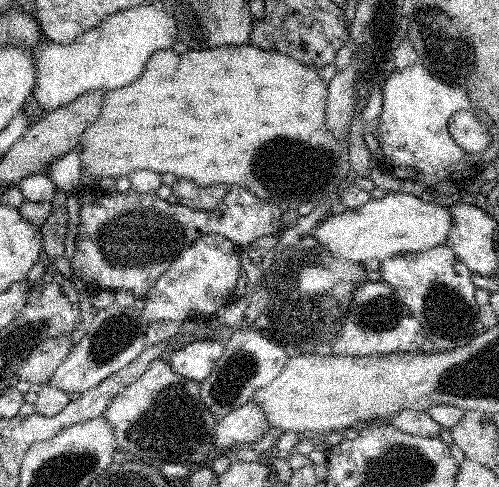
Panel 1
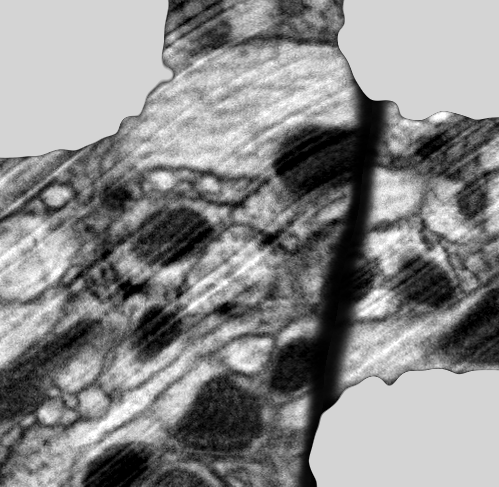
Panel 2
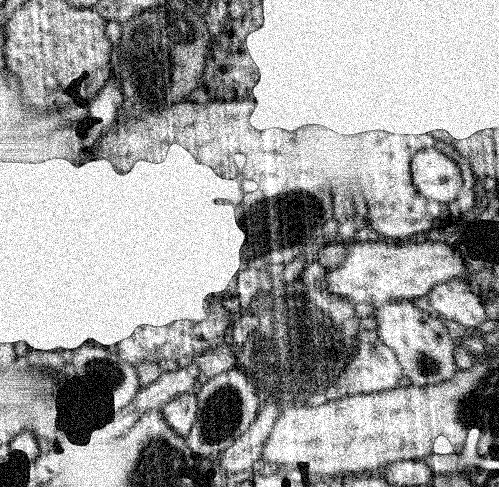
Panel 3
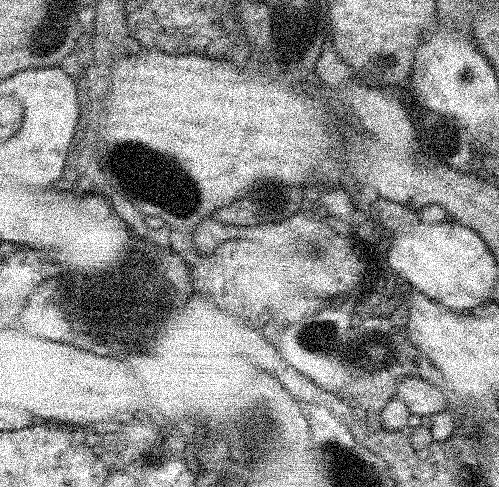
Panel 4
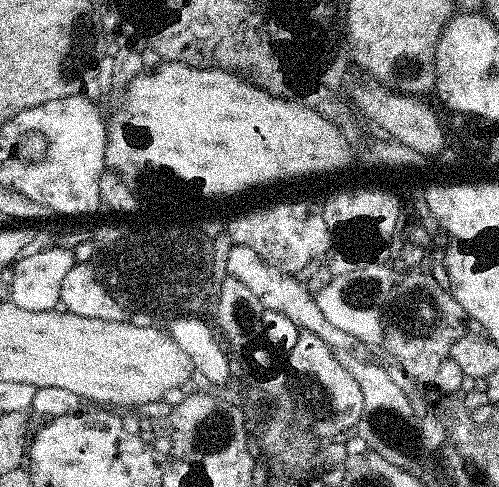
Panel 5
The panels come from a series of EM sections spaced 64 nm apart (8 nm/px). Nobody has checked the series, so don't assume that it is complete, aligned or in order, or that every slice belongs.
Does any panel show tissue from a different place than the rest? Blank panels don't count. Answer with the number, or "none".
none

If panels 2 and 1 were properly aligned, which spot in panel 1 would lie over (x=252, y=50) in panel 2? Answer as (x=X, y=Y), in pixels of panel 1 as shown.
(x=226, y=57)

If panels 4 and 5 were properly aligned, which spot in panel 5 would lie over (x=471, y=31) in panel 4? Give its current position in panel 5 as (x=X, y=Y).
(x=492, y=23)

